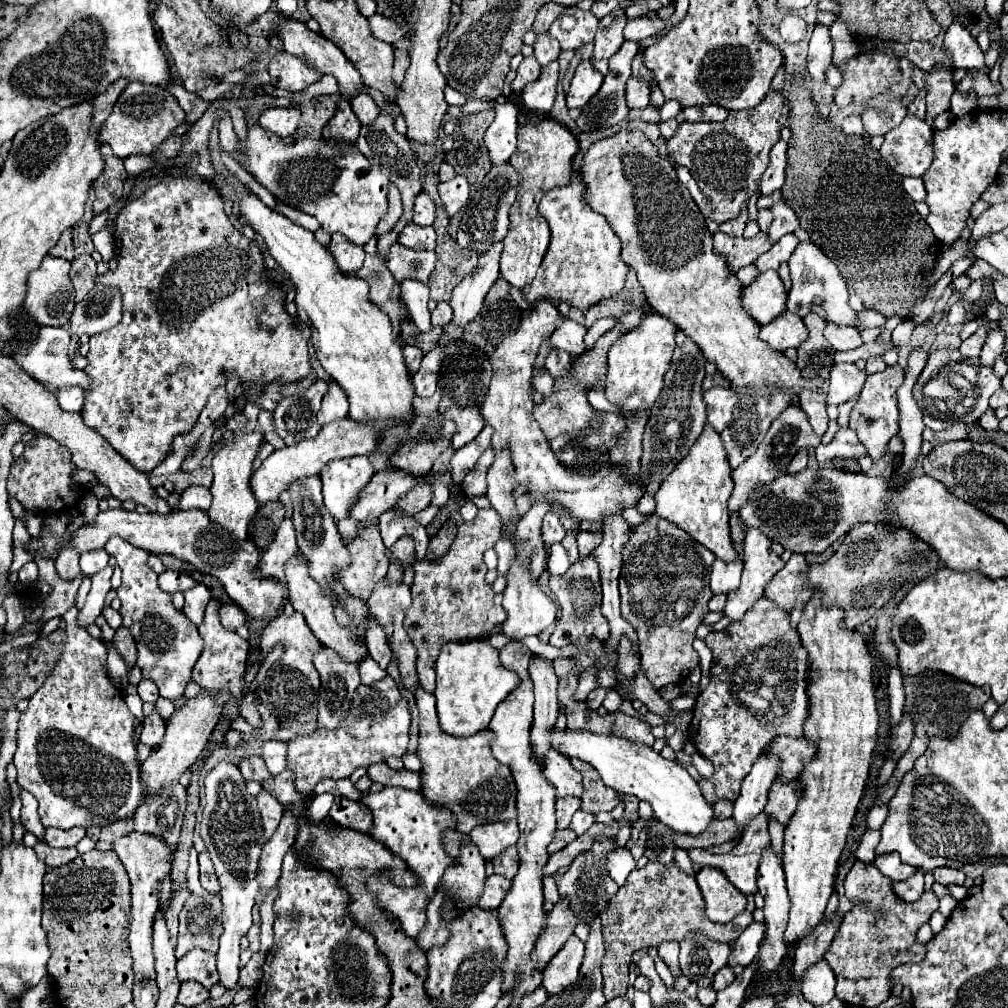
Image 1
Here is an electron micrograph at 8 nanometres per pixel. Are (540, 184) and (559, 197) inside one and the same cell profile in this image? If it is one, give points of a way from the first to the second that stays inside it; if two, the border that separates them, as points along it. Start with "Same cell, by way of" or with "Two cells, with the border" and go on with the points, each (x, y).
Two cells, with the border (537, 274), (551, 240), (548, 222), (546, 222), (546, 219), (539, 211), (540, 200), (546, 192), (566, 185), (567, 181), (570, 181), (573, 171)

